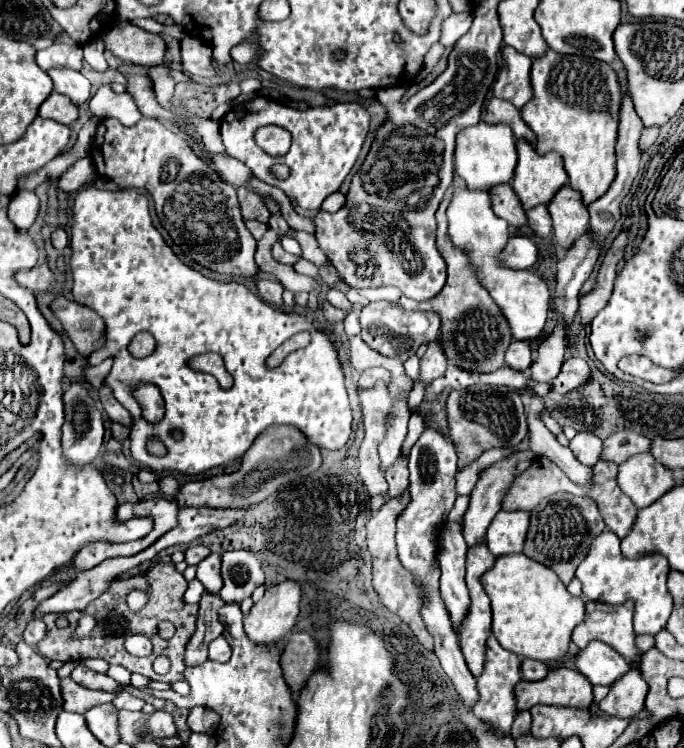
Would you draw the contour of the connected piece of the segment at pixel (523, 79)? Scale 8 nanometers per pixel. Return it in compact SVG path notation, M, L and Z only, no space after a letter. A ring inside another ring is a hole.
M504 47L500 51L502 65L500 65L500 73L498 73L498 81L494 83L494 95L504 99L504 87L512 85L516 89L516 93L510 97L510 103L516 105L518 109L532 97L532 89L530 89L530 57L524 53L518 53L512 47Z

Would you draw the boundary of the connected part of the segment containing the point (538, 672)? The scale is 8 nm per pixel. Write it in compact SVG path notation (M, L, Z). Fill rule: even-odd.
M522 659L520 663L520 673L522 673L522 679L526 681L538 681L546 675L546 671L548 671L546 663L540 663L534 659Z

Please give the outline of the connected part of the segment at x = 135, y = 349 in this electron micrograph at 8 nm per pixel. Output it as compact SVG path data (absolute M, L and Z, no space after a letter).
M138 333L130 347L129 351L134 357L146 357L154 351L154 337L150 333Z

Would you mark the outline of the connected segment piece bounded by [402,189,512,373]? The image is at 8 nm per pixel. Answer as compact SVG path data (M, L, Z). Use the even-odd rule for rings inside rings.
M448 189L448 193L444 195L444 201L440 203L440 207L436 211L436 221L438 221L436 245L448 265L446 285L442 287L442 291L434 299L424 301L424 303L416 303L416 301L410 301L408 297L404 297L402 307L440 313L440 317L442 317L442 331L440 331L442 333L442 347L448 357L448 363L452 363L460 369L466 369L466 371L490 373L490 371L496 371L498 367L506 365L504 351L506 351L506 343L510 343L512 337L510 337L508 323L506 323L504 315L500 313L500 309L492 301L486 287L478 281L476 269L472 267L472 263L468 263L468 257L464 255L464 251L458 251L458 247L454 247L452 241L448 239L446 207L450 203L450 197L452 197L452 189Z

